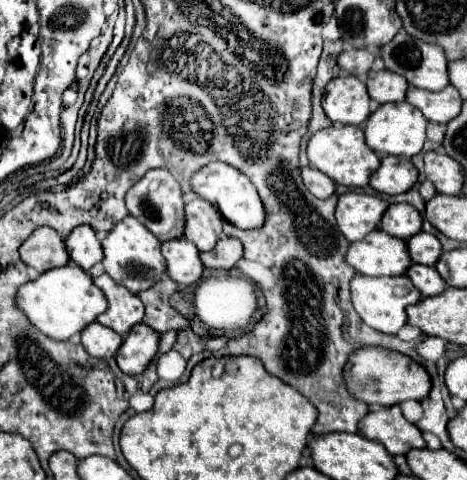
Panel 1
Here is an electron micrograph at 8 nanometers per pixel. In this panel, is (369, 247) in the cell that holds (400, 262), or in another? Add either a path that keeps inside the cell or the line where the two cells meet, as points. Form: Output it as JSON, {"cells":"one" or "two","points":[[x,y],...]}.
{"cells":"one","points":[[392,261]]}

